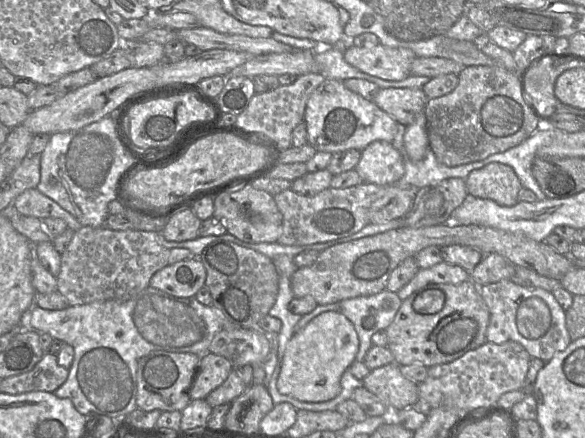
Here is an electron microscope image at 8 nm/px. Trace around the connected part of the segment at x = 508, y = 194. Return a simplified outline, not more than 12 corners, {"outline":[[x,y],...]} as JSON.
{"outline":[[499,162],[466,177],[469,195],[501,206],[518,203],[523,188]]}

